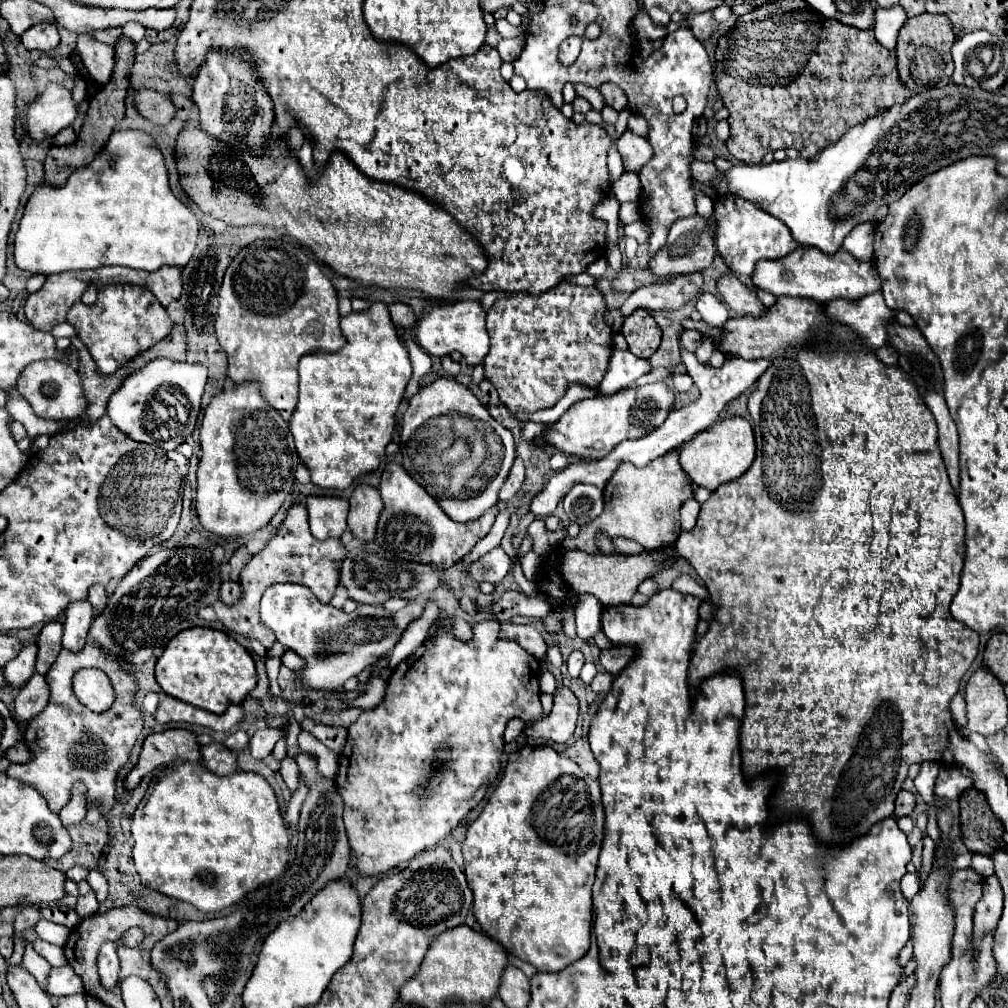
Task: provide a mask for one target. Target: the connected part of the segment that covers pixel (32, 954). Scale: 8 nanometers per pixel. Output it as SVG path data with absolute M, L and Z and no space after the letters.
M31 943L25 945L25 955L23 955L23 963L21 965L37 979L37 983L41 985L41 989L45 989L45 979L49 979L51 965L33 949Z

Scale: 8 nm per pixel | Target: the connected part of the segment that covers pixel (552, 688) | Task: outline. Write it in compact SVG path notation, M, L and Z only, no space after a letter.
M549 671L541 673L539 683L541 683L541 693L551 693L553 695L557 691L557 681L555 681L555 677Z

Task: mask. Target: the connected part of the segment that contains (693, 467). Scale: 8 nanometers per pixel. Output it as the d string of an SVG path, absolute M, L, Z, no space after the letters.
M733 417L725 421L717 421L713 427L697 433L693 441L689 441L681 449L681 467L693 479L695 485L715 491L719 485L739 479L755 461L755 435L751 423L743 417Z

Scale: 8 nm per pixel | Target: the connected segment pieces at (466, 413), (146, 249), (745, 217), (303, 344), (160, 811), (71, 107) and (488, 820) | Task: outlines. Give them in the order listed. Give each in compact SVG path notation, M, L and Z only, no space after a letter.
M437 379L435 383L421 387L419 393L409 399L409 407L401 421L399 447L409 455L411 467L405 467L407 473L439 503L439 507L453 521L459 523L479 519L489 507L499 503L499 491L507 481L515 461L515 441L511 431L495 421L465 385L453 379Z
M145 131L113 133L97 157L73 171L67 183L59 189L41 183L31 195L19 231L15 233L15 263L31 273L63 273L77 269L97 269L103 265L123 265L131 269L157 271L163 265L183 267L193 251L199 235L197 217L173 195L169 173L155 139Z
M725 195L717 199L717 247L719 255L723 257L725 265L739 275L753 275L753 267L761 259L781 259L783 255L789 255L797 249L797 243L793 243L793 235L789 235L789 227L781 223L777 217L761 211L753 203L735 197L735 195Z
M257 239L243 247L227 267L223 285L219 289L219 313L215 319L215 333L229 357L229 377L235 383L259 381L261 393L273 409L289 419L298 402L299 375L297 363L305 353L339 351L345 345L345 335L339 329L337 291L323 275L317 261L305 251L297 249L285 239Z
M177 763L177 765L173 765L171 771L173 773L167 773L165 777L161 777L155 783L155 787L153 787L153 791L149 795L149 801L145 803L145 807L143 807L141 813L135 813L133 815L133 823L131 823L131 833L133 833L133 839L135 839L133 861L135 861L137 873L141 877L141 883L145 887L151 887L151 889L155 889L155 891L159 891L163 895L169 895L169 897L187 901L187 903L195 905L199 911L203 911L203 913L215 913L215 911L223 911L229 905L237 903L247 893L255 891L261 883L275 879L285 869L287 857L289 857L287 825L283 823L277 797L275 797L271 785L265 781L265 777L261 777L257 773L235 773L235 775L229 775L229 777L219 777L219 775L211 773L209 769L205 769L201 763Z
M49 83L25 113L25 129L31 139L43 141L69 127L79 115L71 91L63 85Z
M543 745L543 747L523 747L517 753L509 755L509 763L505 767L505 773L497 785L497 789L493 791L489 803L485 805L485 809L481 811L481 815L469 825L467 829L467 839L463 841L463 857L465 857L465 875L467 875L467 883L469 889L473 891L473 915L477 919L477 923L483 927L483 931L499 941L511 955L531 963L537 971L545 971L545 973L553 973L553 971L561 971L567 965L579 961L587 949L589 949L589 937L591 937L591 921L593 921L593 913L591 913L591 885L595 881L595 871L601 851L601 843L603 843L603 803L601 803L601 789L599 789L599 781L591 779L587 773L583 773L579 769L579 765L575 761L571 761L569 757L559 755L553 747Z

